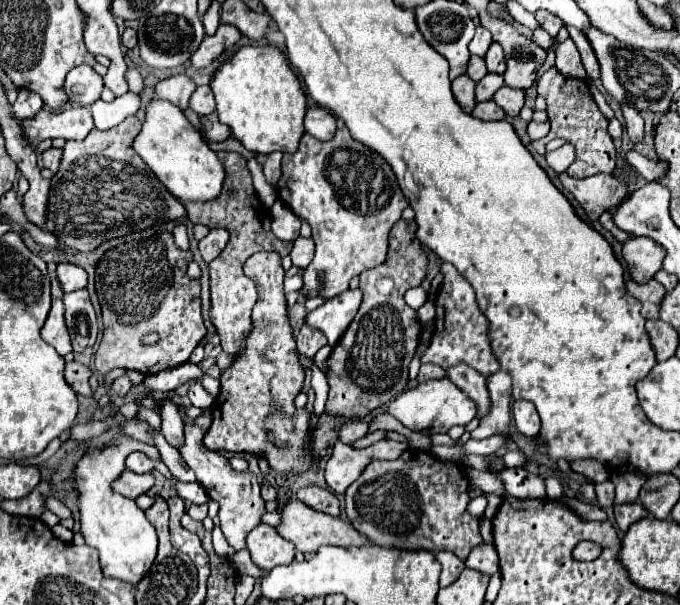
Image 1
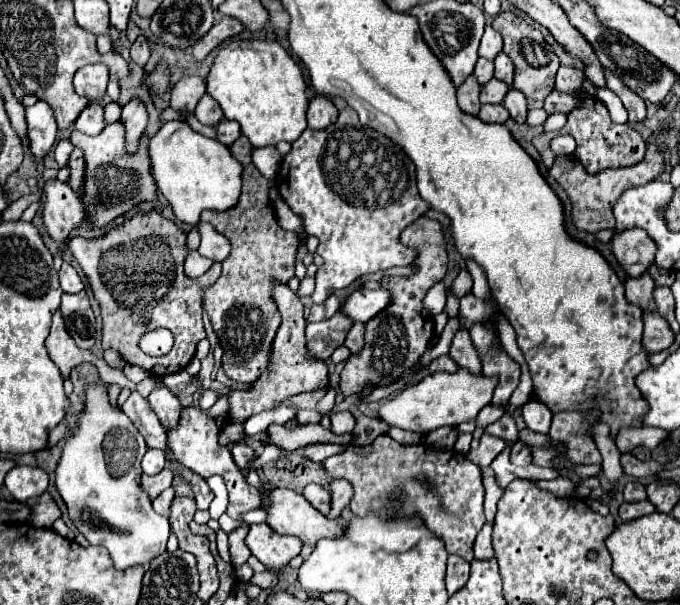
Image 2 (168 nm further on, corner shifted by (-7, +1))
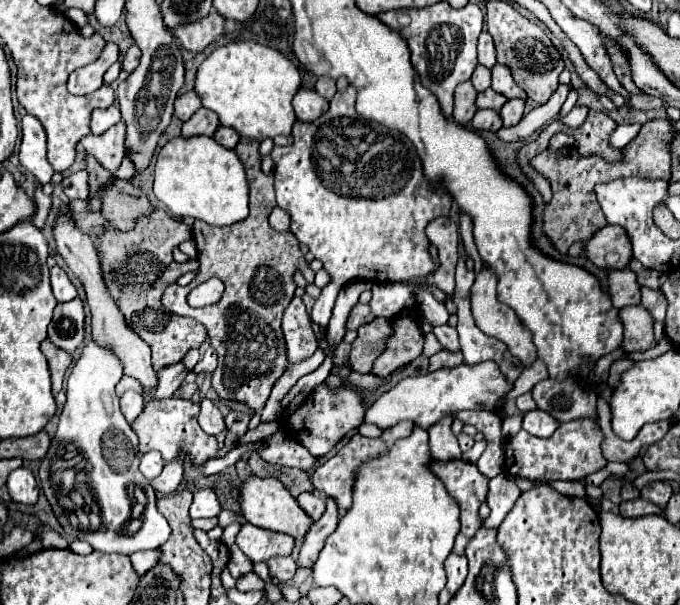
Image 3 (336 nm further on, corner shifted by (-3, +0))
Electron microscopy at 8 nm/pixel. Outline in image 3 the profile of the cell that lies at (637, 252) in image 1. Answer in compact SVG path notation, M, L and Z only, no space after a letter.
M607 225L585 243L585 255L601 269L625 269L633 259L631 239L619 225Z

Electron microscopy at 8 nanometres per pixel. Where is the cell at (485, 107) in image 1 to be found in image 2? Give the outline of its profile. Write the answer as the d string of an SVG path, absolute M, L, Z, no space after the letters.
M485 104L481 106L479 118L489 124L505 124L509 120L509 112L505 110L503 104Z

